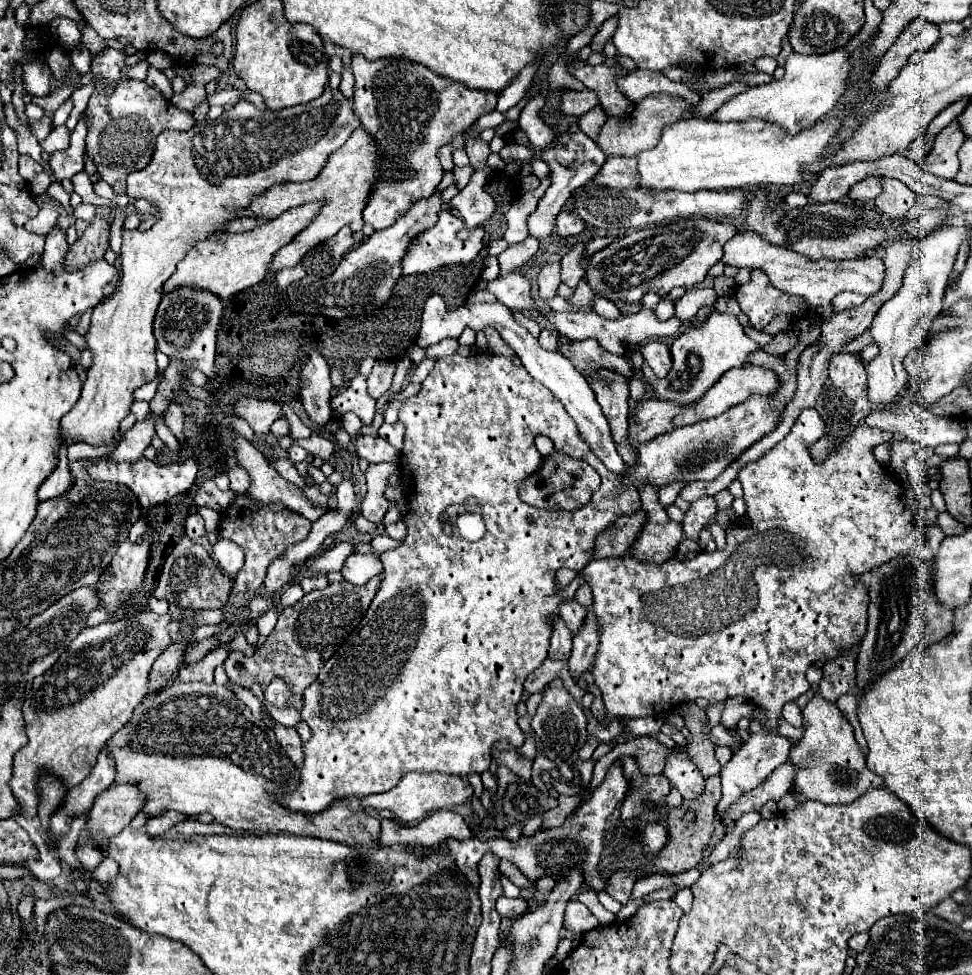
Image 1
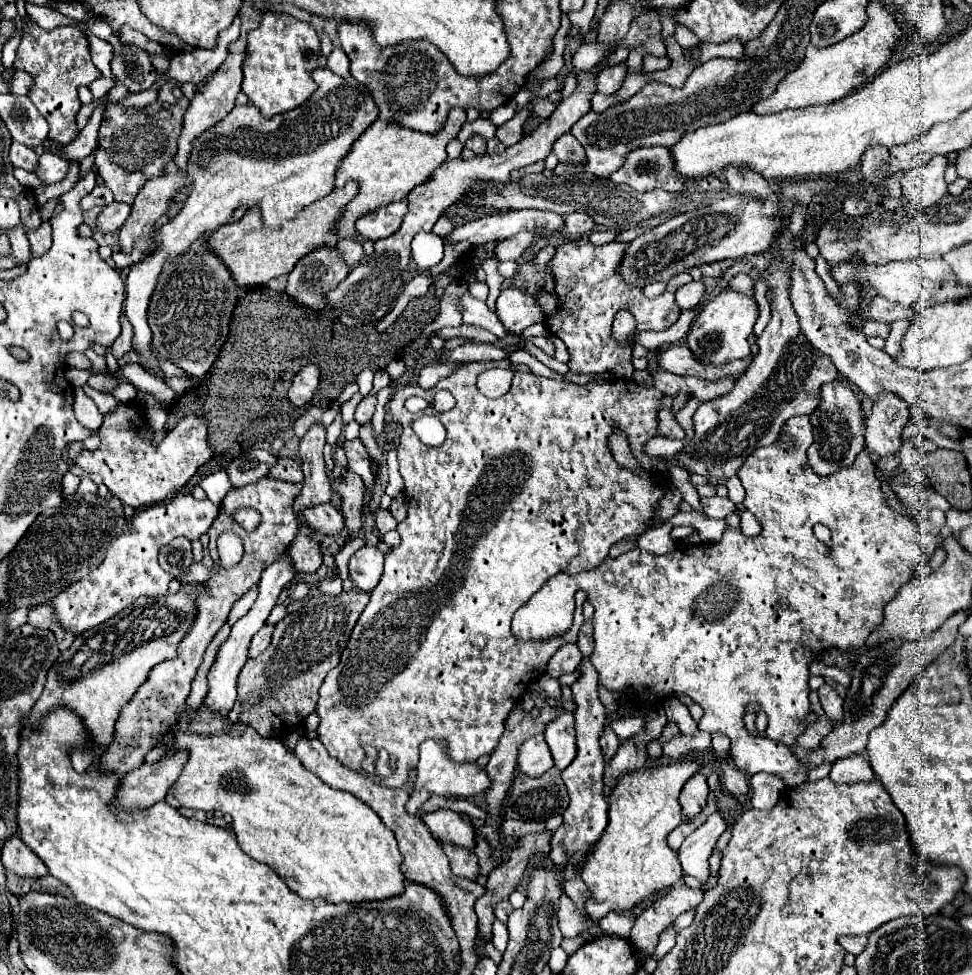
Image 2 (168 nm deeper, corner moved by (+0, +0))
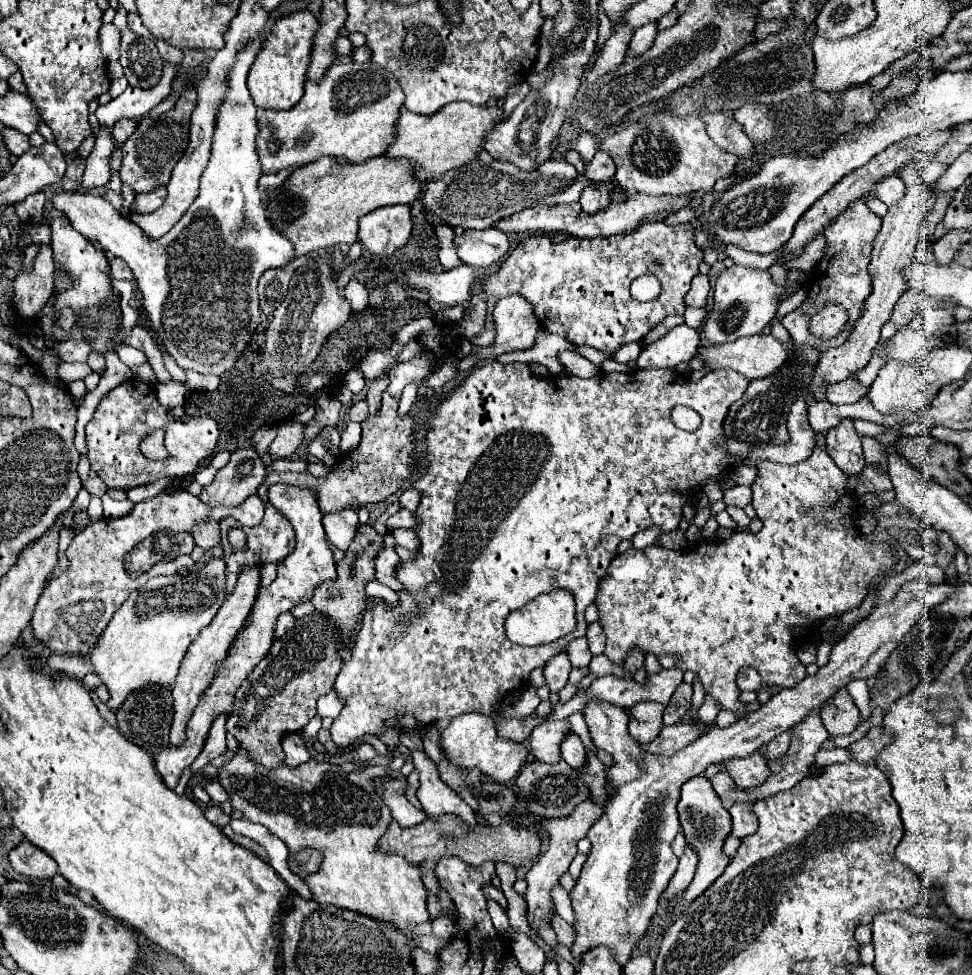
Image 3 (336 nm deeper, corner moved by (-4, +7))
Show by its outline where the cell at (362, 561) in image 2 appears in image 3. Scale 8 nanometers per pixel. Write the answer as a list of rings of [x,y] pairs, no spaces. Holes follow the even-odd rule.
[[[384,545],[384,547],[378,551],[376,559],[374,559],[376,579],[378,579],[380,583],[384,583],[386,587],[394,589],[394,591],[400,591],[400,583],[398,583],[396,577],[394,577],[394,567],[396,567],[398,563],[400,563],[400,557],[398,557],[396,551],[394,551],[392,547],[388,547],[388,545]]]

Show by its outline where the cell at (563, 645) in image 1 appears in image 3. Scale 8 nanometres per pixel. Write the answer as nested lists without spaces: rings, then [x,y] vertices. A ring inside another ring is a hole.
[[[558,653],[556,657],[552,657],[552,661],[548,661],[548,665],[544,667],[546,685],[550,687],[550,691],[560,691],[568,683],[570,671],[572,671],[572,665],[568,659],[568,653]]]

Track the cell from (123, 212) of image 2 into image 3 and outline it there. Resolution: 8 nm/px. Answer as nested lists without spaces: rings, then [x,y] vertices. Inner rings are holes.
[[[156,187],[150,193],[140,193],[134,199],[134,213],[152,213],[154,209],[158,209],[164,203],[166,197],[166,187]]]

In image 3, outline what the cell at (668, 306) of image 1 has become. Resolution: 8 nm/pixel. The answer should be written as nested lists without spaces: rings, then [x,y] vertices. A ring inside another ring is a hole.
[[[650,223],[642,225],[634,233],[612,235],[612,237],[566,237],[562,243],[552,243],[548,235],[532,235],[524,239],[512,255],[502,263],[498,273],[492,273],[486,281],[480,281],[478,291],[486,291],[494,299],[520,293],[532,305],[538,323],[558,333],[560,337],[568,339],[576,345],[590,345],[610,357],[618,347],[634,341],[642,341],[644,335],[654,329],[664,317],[668,315],[682,315],[686,309],[684,295],[690,289],[690,281],[698,275],[698,265],[704,259],[702,251],[694,243],[694,229],[690,223],[668,227],[664,223]],[[654,259],[660,259],[662,265],[654,265]],[[652,273],[662,283],[662,293],[648,303],[634,301],[630,297],[630,283],[632,279]]]

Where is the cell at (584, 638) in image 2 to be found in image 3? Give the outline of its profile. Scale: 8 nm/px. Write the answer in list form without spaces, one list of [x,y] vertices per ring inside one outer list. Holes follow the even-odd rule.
[[[590,623],[590,625],[588,625],[586,639],[588,639],[588,645],[590,645],[592,655],[602,655],[604,645],[606,645],[606,637],[604,637],[602,627],[600,627],[598,623]]]

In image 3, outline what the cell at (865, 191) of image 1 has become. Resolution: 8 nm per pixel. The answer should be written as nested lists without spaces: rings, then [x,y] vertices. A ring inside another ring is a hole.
[[[854,201],[852,205],[848,205],[848,209],[840,217],[834,219],[834,223],[830,223],[824,229],[828,249],[826,249],[824,257],[820,259],[820,263],[814,269],[816,275],[810,275],[808,297],[798,309],[794,309],[792,313],[788,313],[782,319],[782,325],[786,327],[786,331],[790,333],[790,337],[794,339],[796,345],[810,345],[820,349],[820,351],[826,351],[830,347],[836,347],[836,345],[844,343],[844,337],[848,337],[848,329],[852,329],[852,321],[856,321],[856,317],[860,317],[860,309],[864,309],[864,301],[866,301],[868,293],[872,291],[868,265],[870,265],[872,241],[874,241],[876,233],[880,231],[880,225],[882,225],[882,219],[878,215],[874,215],[864,205],[864,201]],[[830,301],[844,305],[844,309],[848,311],[848,323],[844,325],[840,335],[836,335],[832,339],[817,341],[817,338],[808,329],[808,321],[816,315],[816,311],[820,310],[818,308],[822,308]]]

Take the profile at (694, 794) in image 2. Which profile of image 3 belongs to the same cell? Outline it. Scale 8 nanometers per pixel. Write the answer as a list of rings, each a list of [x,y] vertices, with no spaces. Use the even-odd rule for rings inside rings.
[[[696,775],[692,779],[688,779],[684,785],[682,785],[682,797],[678,801],[678,813],[680,813],[680,823],[682,823],[682,831],[686,835],[686,841],[688,845],[692,845],[696,849],[696,853],[700,853],[700,865],[696,869],[696,875],[692,879],[692,883],[688,885],[688,889],[676,897],[676,903],[674,903],[674,909],[670,913],[670,919],[676,921],[684,911],[686,907],[698,897],[702,895],[714,881],[716,877],[720,877],[722,869],[728,865],[728,857],[722,855],[722,845],[730,833],[730,813],[726,809],[722,809],[722,803],[716,795],[716,791],[712,789],[710,781],[704,777],[704,775]]]

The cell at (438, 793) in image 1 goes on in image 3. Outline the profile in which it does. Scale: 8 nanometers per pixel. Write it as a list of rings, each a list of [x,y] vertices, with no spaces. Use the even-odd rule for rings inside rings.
[[[476,713],[458,715],[450,721],[448,727],[440,729],[438,733],[440,733],[442,753],[450,765],[454,765],[458,769],[478,769],[488,779],[498,781],[498,783],[512,779],[520,771],[520,767],[528,755],[528,751],[520,743],[500,739],[494,729],[494,719],[480,717],[480,713],[478,715]]]

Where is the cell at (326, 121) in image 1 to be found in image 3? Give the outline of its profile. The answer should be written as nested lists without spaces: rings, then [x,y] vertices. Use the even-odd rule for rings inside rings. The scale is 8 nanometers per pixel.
[[[370,61],[360,65],[360,63],[334,63],[326,69],[326,73],[322,75],[320,81],[306,81],[306,93],[304,97],[298,101],[298,105],[294,105],[292,109],[288,111],[262,111],[260,113],[260,119],[258,119],[258,125],[260,125],[260,131],[258,131],[258,137],[256,137],[256,153],[260,157],[260,165],[262,165],[262,173],[278,173],[280,169],[288,169],[288,167],[304,167],[304,165],[310,165],[314,161],[318,161],[320,157],[330,157],[334,163],[340,163],[340,165],[346,165],[346,163],[352,163],[352,165],[358,165],[358,163],[364,163],[376,155],[382,155],[386,151],[386,147],[390,145],[390,141],[394,139],[396,135],[396,129],[394,129],[394,123],[396,123],[396,117],[400,113],[400,107],[404,103],[404,93],[400,91],[400,85],[398,81],[392,77],[392,73],[388,73],[388,69],[384,67],[378,67],[378,65],[372,65]],[[270,145],[278,145],[276,151],[270,149]]]

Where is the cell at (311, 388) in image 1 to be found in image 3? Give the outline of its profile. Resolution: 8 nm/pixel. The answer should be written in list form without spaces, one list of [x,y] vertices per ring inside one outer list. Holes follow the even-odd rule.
[[[272,485],[268,489],[268,501],[280,513],[284,513],[288,517],[288,521],[292,523],[292,527],[296,531],[296,547],[284,561],[280,561],[278,575],[272,581],[272,585],[258,591],[258,599],[252,607],[250,623],[240,631],[238,639],[232,643],[232,649],[228,651],[228,661],[224,661],[224,665],[220,667],[220,673],[216,673],[216,681],[212,681],[212,685],[208,687],[208,693],[204,693],[204,701],[200,701],[194,715],[190,717],[184,741],[180,745],[168,745],[154,757],[154,767],[160,773],[160,777],[168,789],[176,787],[182,771],[186,767],[190,767],[194,763],[194,759],[198,757],[198,753],[204,745],[204,737],[208,735],[208,729],[212,725],[212,717],[216,713],[226,713],[226,715],[232,713],[234,693],[240,687],[240,681],[244,681],[244,675],[252,671],[256,661],[260,661],[260,657],[264,657],[264,653],[268,653],[268,649],[272,645],[276,617],[284,611],[290,611],[294,605],[308,601],[308,597],[312,597],[312,589],[316,585],[320,585],[322,581],[336,579],[336,565],[334,565],[332,551],[328,547],[326,533],[322,527],[318,495],[312,491],[314,489],[302,489],[302,487],[290,487],[290,485]]]

